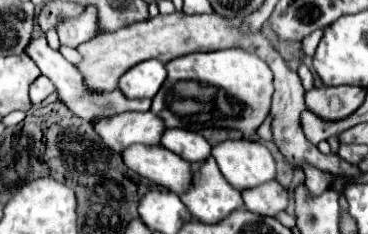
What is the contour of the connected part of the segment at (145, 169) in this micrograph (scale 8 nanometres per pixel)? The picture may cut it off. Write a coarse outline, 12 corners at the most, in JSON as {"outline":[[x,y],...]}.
{"outline":[[134,144],[120,156],[130,170],[176,194],[190,164],[162,146]]}

